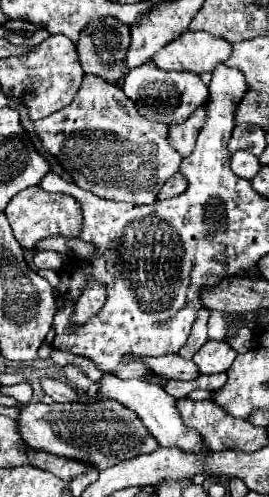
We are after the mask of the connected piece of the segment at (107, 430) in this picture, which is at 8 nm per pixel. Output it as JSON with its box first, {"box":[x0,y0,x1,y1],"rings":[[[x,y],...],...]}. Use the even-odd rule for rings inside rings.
{"box":[19,398,159,472],"rings":[[[101,398],[89,404],[25,404],[21,406],[19,432],[23,440],[33,448],[61,458],[75,458],[77,462],[87,462],[99,472],[123,460],[131,460],[139,454],[151,454],[159,448],[155,438],[147,434],[143,422],[139,422],[139,416],[111,398]]]}

